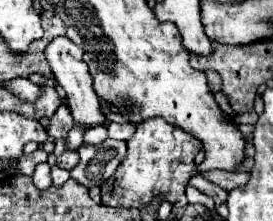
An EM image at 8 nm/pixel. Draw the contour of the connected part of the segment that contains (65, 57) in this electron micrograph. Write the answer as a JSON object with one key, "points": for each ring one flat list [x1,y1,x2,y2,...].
{"points":[[66,36,54,38,50,42,50,46,46,48,46,58,48,58,48,64,50,64,52,72,54,72,54,78,66,90,66,104,72,110,74,122,88,130,88,128,104,124,106,118,104,118,104,114,100,110,100,100,96,98,96,94,92,90,92,76,88,74,88,66,82,62,82,54,84,52,80,50,80,46,70,42]]}

